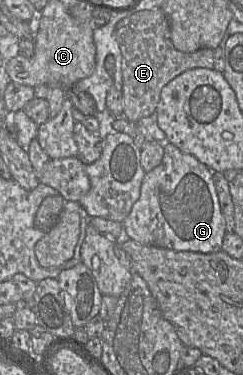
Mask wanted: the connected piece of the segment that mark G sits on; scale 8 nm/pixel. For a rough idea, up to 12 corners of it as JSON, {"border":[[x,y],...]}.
{"border":[[170,142],[124,237],[214,253],[227,230],[213,171]]}

